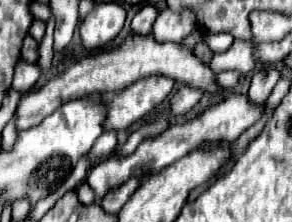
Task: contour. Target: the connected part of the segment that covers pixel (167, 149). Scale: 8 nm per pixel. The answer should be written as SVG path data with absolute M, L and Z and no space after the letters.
M241 94L229 96L229 98L221 100L219 104L211 106L209 110L205 110L201 116L197 116L191 122L173 124L173 126L167 126L159 134L143 138L141 144L137 146L137 150L133 154L129 154L129 156L117 156L117 154L113 154L107 160L99 162L91 170L87 182L95 190L97 198L103 198L107 192L119 188L129 178L149 178L155 172L161 172L165 166L169 166L175 160L183 158L187 152L191 152L203 140L227 140L227 142L235 140L243 130L247 130L249 126L253 126L261 118L261 112L263 112L263 108L261 106L255 108L255 104L251 104L247 100L247 96L241 96Z

